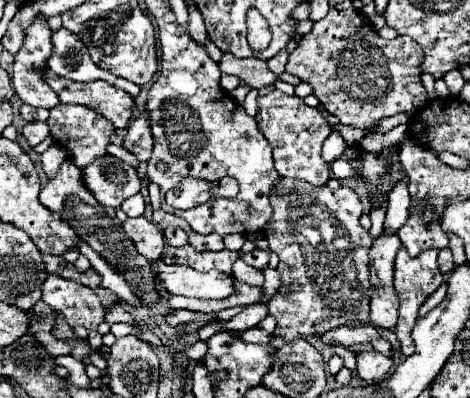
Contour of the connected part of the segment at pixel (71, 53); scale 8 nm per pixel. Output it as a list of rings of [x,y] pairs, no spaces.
[[[59,28],[57,32],[53,32],[53,52],[47,60],[47,66],[55,70],[59,76],[75,82],[105,80],[117,88],[127,90],[133,98],[137,98],[141,92],[141,86],[97,68],[91,62],[87,46],[81,42],[77,34],[71,34],[67,28]]]

